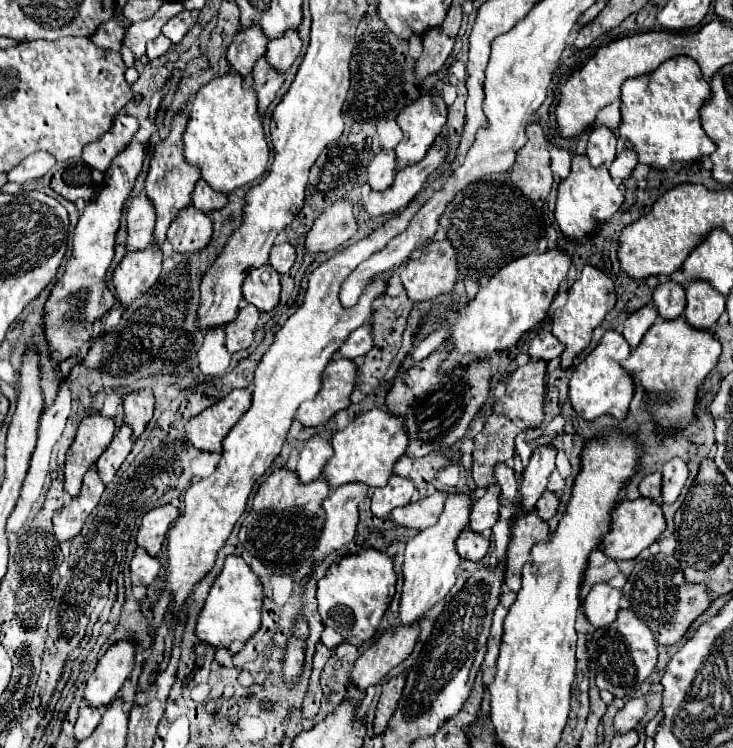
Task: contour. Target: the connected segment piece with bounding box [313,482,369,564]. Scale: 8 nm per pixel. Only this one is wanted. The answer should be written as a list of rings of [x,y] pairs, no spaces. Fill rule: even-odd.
[[[351,482],[337,486],[323,502],[327,520],[319,536],[319,548],[315,550],[315,564],[319,564],[329,552],[349,544],[359,524],[359,502],[367,496],[363,482]]]

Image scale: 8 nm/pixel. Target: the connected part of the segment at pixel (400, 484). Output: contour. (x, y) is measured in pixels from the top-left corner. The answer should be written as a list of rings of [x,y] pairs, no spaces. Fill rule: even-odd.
[[[391,476],[387,486],[375,488],[373,498],[371,498],[371,512],[379,518],[387,518],[393,508],[409,504],[411,496],[415,494],[417,486],[403,476]]]

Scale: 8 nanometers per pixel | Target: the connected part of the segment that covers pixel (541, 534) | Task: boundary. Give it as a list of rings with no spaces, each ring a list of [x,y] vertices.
[[[521,502],[513,504],[511,524],[511,542],[507,550],[505,564],[505,584],[509,590],[517,592],[521,588],[521,570],[527,562],[531,562],[531,548],[535,542],[549,536],[547,522],[541,522],[537,510],[523,510]]]

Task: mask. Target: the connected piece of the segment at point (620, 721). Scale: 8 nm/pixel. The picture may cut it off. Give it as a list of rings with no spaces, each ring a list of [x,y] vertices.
[[[633,698],[625,702],[625,706],[615,714],[615,730],[617,732],[629,732],[635,730],[641,720],[645,718],[647,712],[647,702],[645,698]]]

